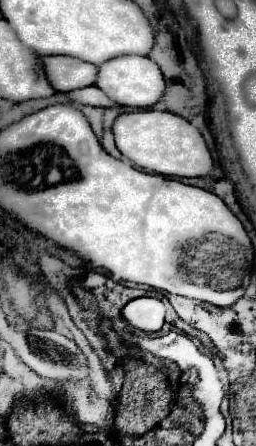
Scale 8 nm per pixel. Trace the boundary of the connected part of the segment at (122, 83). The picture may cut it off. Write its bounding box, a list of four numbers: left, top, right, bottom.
[94,55,164,107]

